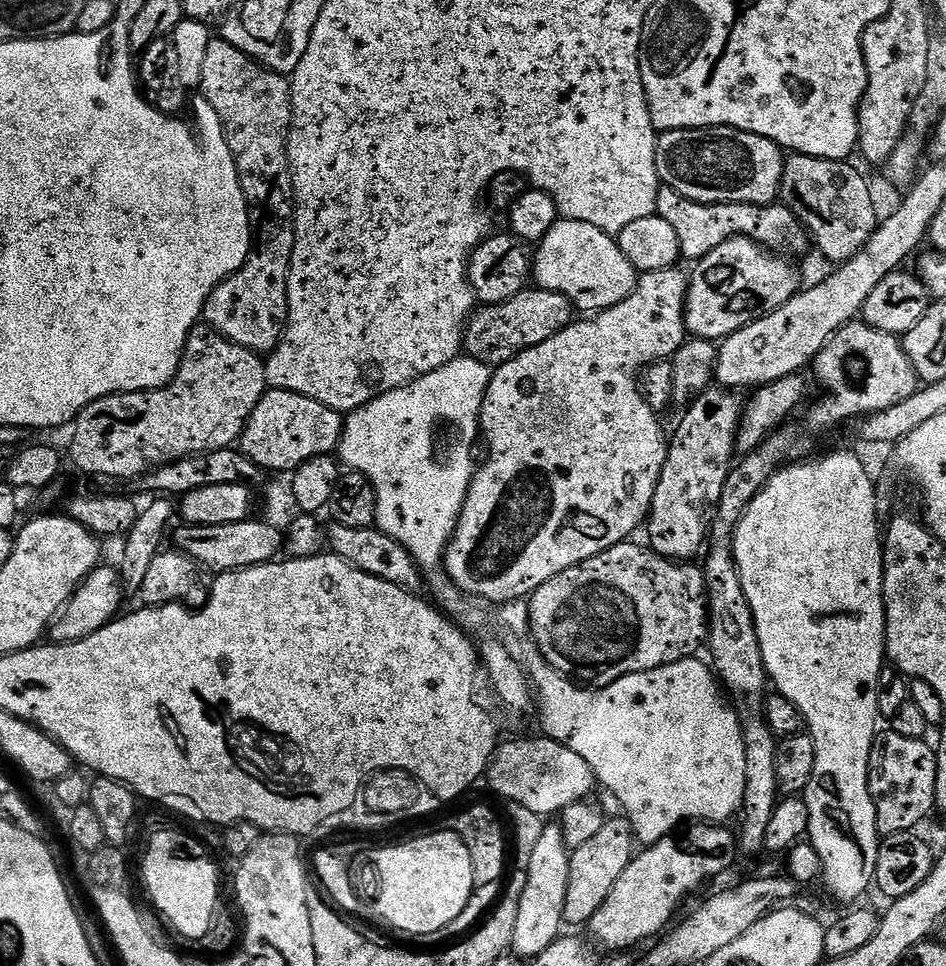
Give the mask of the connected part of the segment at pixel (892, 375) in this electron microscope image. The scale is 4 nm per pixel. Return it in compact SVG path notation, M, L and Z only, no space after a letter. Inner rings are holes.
M843 324L810 365L820 384L829 392L808 412L804 424L812 432L828 432L847 420L873 416L898 406L918 387L918 377L901 337L874 330L869 324Z

